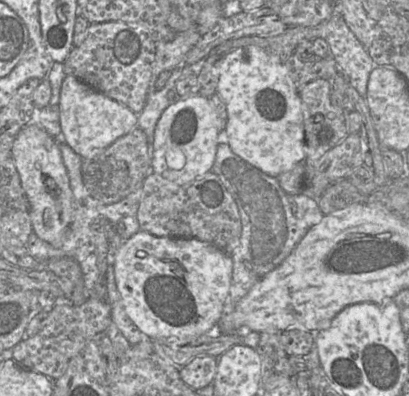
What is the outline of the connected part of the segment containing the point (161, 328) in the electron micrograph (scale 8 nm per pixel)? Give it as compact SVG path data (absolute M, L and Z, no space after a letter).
M140 230L115 252L114 273L124 309L153 342L185 345L212 331L229 300L230 254L196 238L157 237Z

